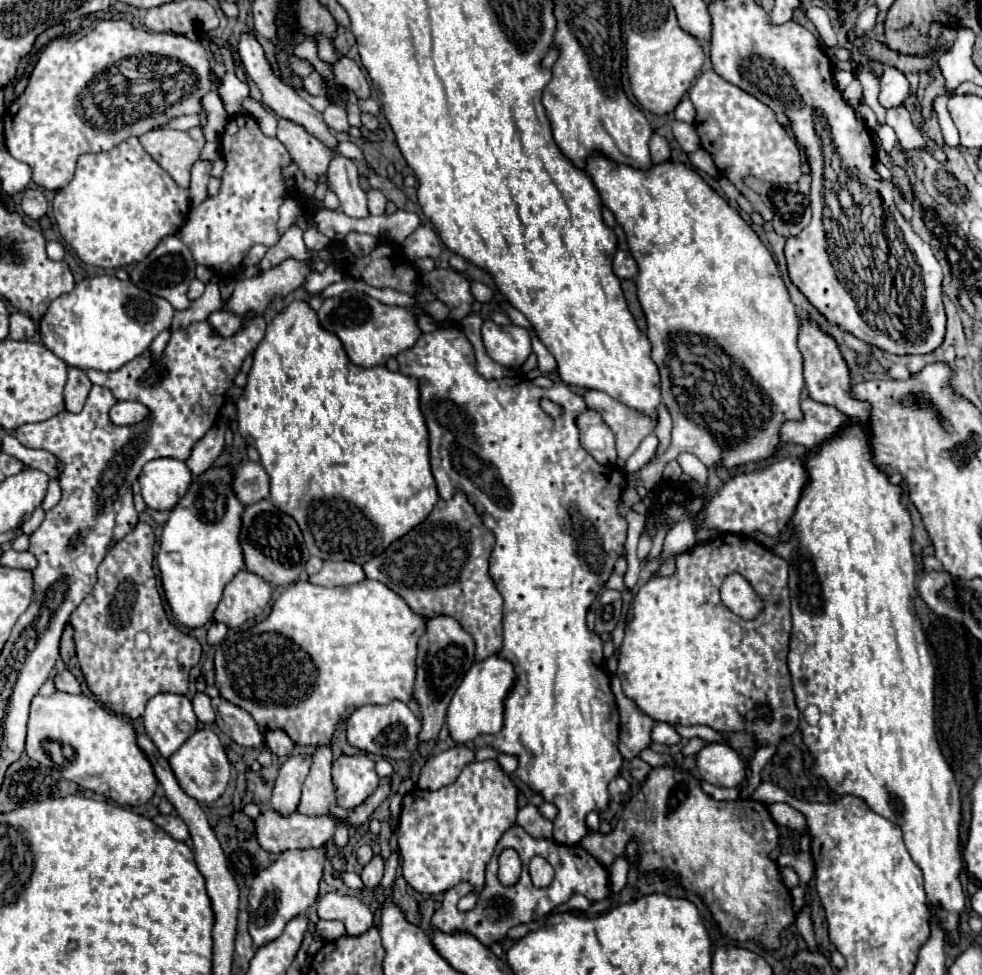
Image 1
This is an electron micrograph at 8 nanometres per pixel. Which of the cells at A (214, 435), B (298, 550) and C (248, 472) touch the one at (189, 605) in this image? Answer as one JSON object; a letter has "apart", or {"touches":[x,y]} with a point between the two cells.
{"A":{"touches":[202,472]},"B":{"touches":[238,538]},"C":{"touches":[233,488]}}

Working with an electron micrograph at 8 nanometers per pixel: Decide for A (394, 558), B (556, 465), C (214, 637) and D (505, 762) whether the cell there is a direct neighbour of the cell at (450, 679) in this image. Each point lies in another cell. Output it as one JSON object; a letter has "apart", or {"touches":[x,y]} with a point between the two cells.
{"A":{"touches":[462,627]},"B":{"touches":[455,691]},"C":"apart","D":"apart"}

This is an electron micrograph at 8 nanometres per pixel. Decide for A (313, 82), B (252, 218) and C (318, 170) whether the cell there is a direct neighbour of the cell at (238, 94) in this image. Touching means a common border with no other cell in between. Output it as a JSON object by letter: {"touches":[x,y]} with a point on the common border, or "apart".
{"A":"apart","B":{"touches":[236,115]},"C":"apart"}

